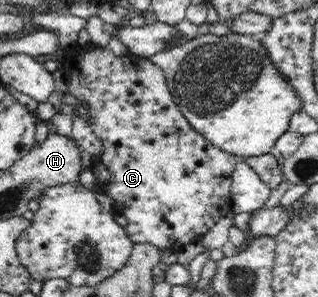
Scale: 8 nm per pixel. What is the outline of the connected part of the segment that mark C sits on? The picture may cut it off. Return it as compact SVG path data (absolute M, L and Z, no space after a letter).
M92 44L64 48L60 60L67 76L67 93L74 95L81 106L87 108L88 126L103 145L103 150L93 156L90 166L96 177L97 190L114 199L117 211L125 215L127 235L135 243L153 244L160 250L169 249L174 253L181 251L187 243L200 241L229 212L229 189L240 157L211 145L191 127L174 102L164 71L155 63L151 63L151 73L141 73L135 59L117 57L111 49Z

